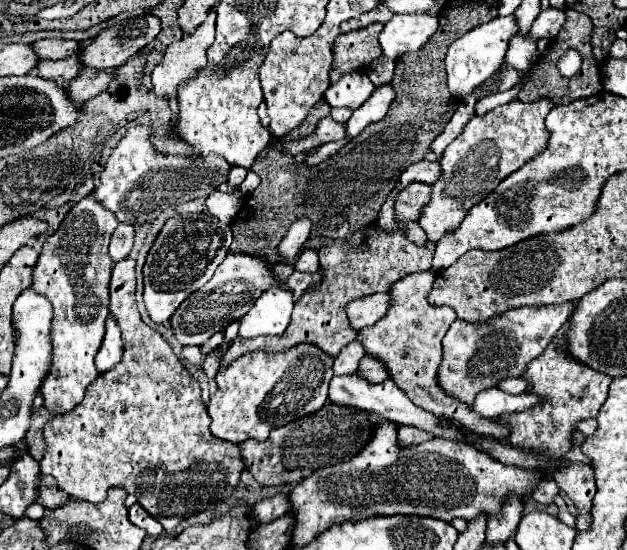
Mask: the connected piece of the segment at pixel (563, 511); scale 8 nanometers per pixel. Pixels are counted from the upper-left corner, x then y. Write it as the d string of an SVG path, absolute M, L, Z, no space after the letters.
M560 494L555 497L554 502L558 506L558 518L560 518L564 524L574 526L574 524L576 524L576 518L570 514L568 507Z

